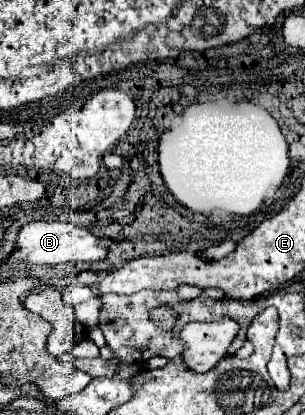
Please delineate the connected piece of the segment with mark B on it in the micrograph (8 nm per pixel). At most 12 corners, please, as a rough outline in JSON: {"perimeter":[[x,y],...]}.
{"perimeter":[[30,222],[16,248],[26,262],[94,262],[106,246],[68,222]]}

